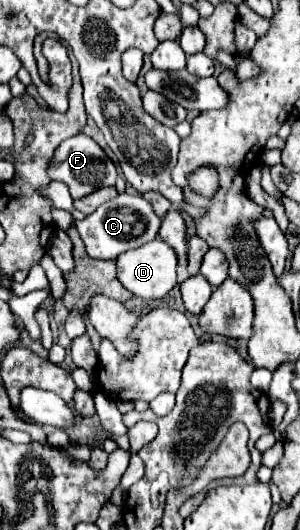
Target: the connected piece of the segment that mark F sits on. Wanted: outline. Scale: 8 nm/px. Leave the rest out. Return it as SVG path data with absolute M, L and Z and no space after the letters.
M78 133L70 139L66 139L54 153L52 161L50 161L50 167L48 167L48 175L52 177L52 180L62 181L68 185L70 189L70 195L72 199L80 199L100 187L106 187L106 185L114 185L116 183L116 177L118 177L118 171L116 171L116 165L112 163L112 159L104 153L104 149L88 135L84 133Z

